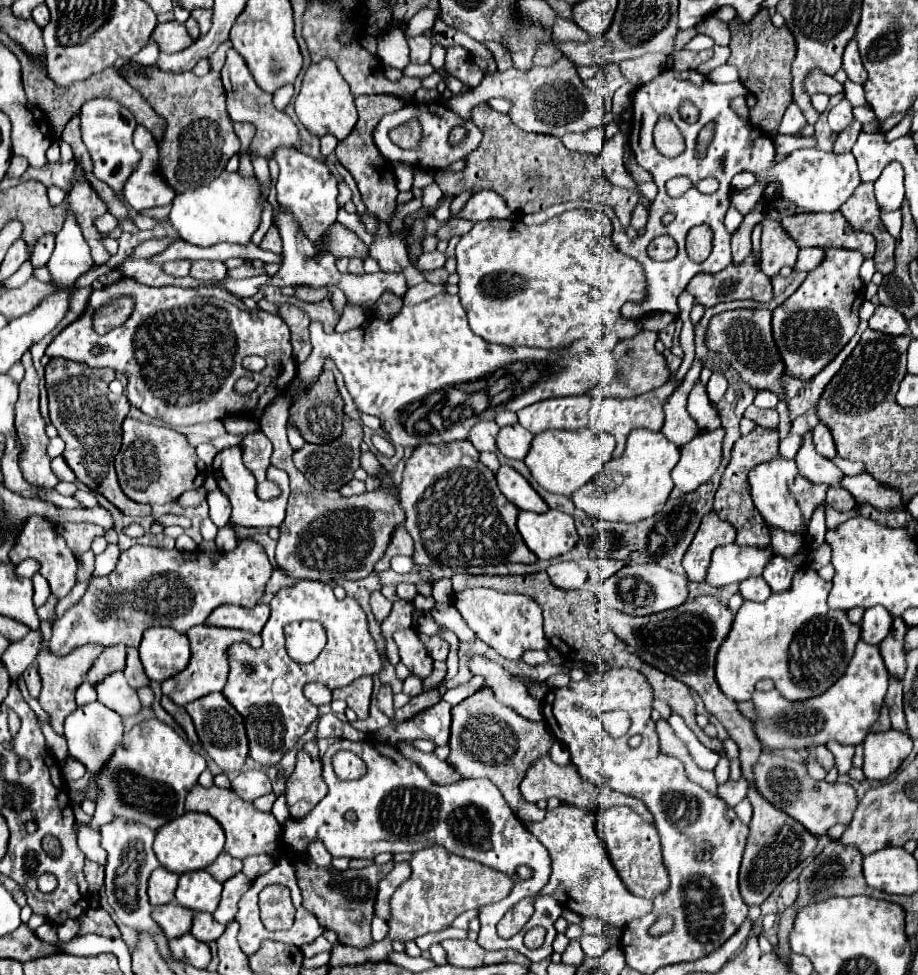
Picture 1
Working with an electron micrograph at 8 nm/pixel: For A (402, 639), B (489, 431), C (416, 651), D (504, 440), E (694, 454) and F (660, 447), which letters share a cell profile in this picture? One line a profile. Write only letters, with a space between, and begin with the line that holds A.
A C
B
D
E
F

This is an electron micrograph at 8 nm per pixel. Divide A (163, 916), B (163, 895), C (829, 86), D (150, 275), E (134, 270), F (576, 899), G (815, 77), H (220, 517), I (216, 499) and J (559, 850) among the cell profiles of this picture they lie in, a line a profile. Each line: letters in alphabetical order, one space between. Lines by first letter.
A
B
C G
D E
F J
H I

